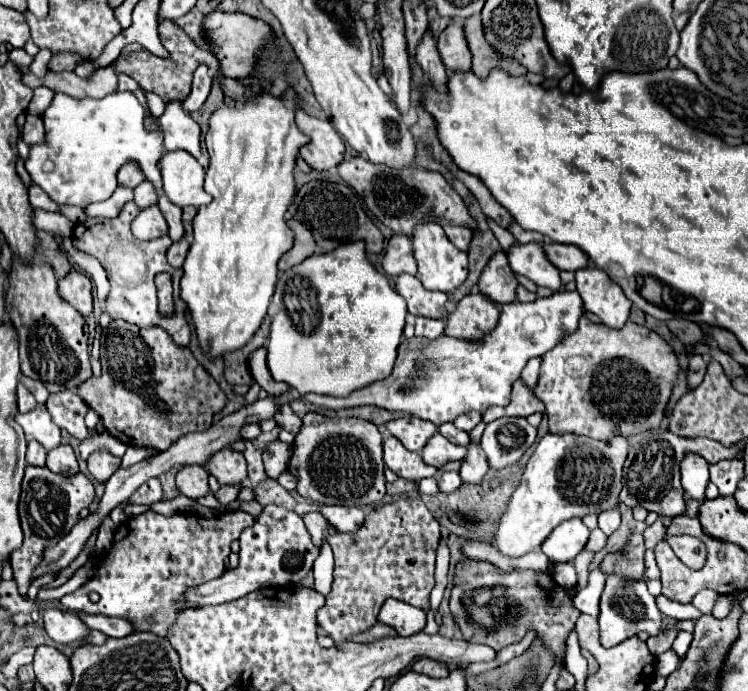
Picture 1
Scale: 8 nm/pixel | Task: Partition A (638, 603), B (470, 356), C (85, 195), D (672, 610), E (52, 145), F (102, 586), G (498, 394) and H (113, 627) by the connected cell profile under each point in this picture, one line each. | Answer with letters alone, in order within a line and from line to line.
A
B G
C E
D
F
H

